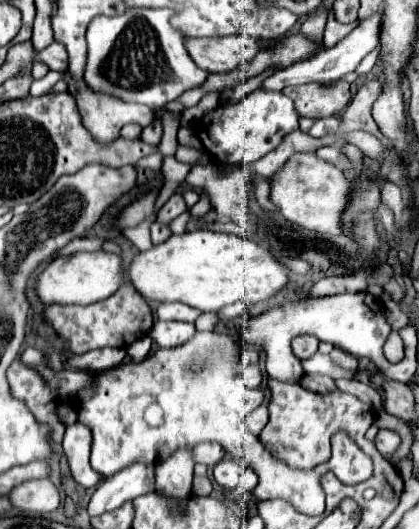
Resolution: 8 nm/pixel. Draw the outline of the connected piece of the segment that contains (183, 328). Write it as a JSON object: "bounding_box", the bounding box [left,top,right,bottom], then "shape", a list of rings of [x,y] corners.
{"bounding_box":[150,321,196,349],"shape":[[[154,321],[154,327],[150,331],[150,337],[154,343],[162,349],[172,349],[188,343],[192,335],[196,333],[194,323],[182,323],[182,321]]]}

